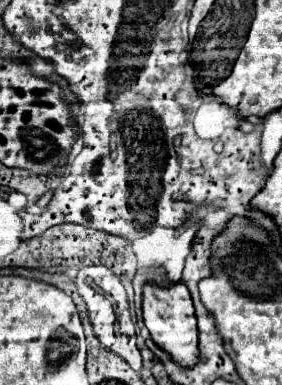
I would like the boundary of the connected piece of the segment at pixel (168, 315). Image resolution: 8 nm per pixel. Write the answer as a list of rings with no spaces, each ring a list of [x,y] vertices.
[[[147,284],[143,288],[143,322],[153,338],[153,342],[165,350],[173,362],[183,368],[193,368],[199,360],[199,342],[197,342],[197,320],[189,290],[185,284],[173,284],[169,288],[159,288]]]

